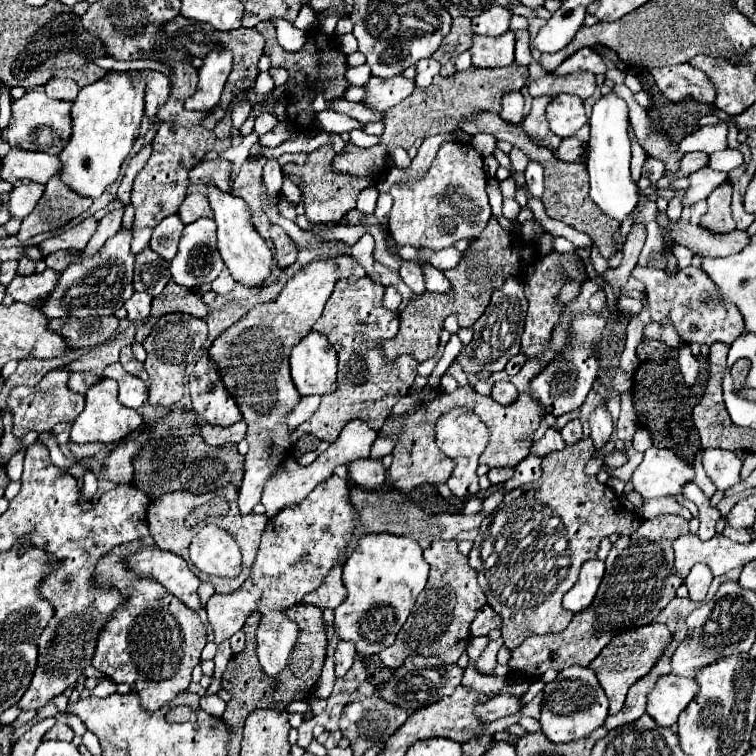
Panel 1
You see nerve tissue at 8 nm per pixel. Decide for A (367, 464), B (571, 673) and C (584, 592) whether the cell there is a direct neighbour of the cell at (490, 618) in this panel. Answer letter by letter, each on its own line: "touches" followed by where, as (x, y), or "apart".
A: apart
B: apart
C: apart

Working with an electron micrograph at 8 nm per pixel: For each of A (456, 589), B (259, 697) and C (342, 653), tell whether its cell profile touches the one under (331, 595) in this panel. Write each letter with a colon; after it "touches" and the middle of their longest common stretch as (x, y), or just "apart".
A: apart
B: touches (312, 604)
C: apart

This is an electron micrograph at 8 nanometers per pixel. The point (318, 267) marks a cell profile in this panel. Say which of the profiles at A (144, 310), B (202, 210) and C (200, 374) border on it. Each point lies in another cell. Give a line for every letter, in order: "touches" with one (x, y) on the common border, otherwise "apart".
A: apart
B: apart
C: touches (224, 384)

